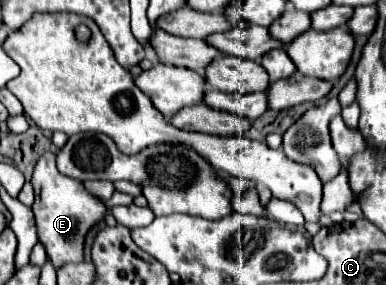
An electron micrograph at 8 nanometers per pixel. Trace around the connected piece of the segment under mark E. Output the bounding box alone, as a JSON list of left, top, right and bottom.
[32,153,108,267]

